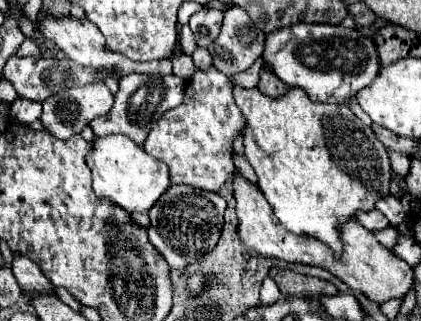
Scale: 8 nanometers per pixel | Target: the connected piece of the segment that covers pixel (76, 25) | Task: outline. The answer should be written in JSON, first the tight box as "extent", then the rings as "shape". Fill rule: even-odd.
{"extent":[39,16,171,78],"shape":[[[45,16],[39,32],[45,40],[53,40],[65,54],[69,60],[81,64],[83,68],[91,68],[95,72],[109,72],[113,78],[121,78],[125,74],[171,74],[171,60],[157,60],[157,62],[133,62],[129,58],[125,58],[123,54],[117,52],[109,52],[105,46],[105,36],[97,30],[97,26],[93,26],[93,22],[89,22],[87,18],[53,18],[53,16]]]}

